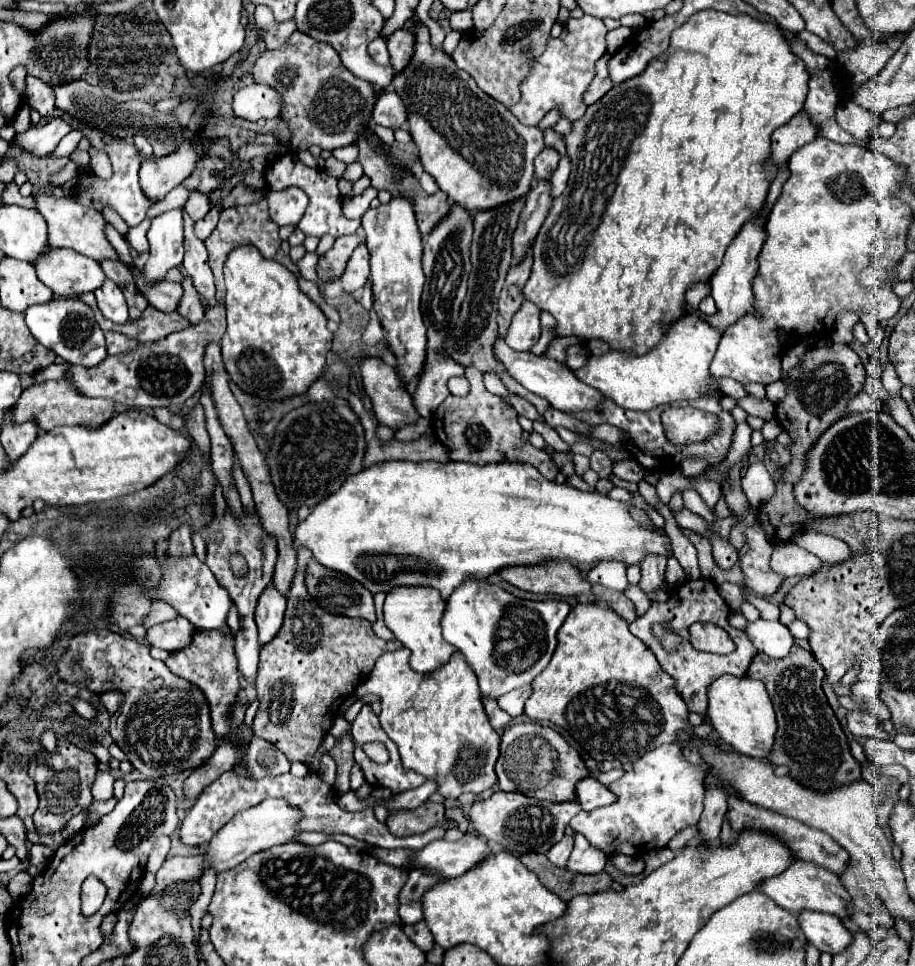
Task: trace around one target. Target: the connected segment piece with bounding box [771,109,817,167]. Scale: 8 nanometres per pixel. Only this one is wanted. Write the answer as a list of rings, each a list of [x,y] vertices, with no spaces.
[[[805,109],[799,111],[781,129],[775,129],[773,145],[771,145],[771,161],[777,167],[787,165],[793,151],[797,151],[805,143],[813,141],[815,135],[817,135],[817,127],[813,127],[813,121],[809,119],[809,113]]]

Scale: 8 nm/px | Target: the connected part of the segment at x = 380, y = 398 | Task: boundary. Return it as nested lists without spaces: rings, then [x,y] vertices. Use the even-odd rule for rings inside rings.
[[[365,357],[359,361],[363,389],[373,401],[375,415],[381,425],[401,429],[419,419],[411,395],[401,389],[395,367],[379,357]]]

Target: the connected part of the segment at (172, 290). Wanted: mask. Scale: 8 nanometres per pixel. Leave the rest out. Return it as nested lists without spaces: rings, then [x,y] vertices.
[[[137,271],[137,275],[135,275],[135,283],[137,283],[137,289],[147,297],[149,305],[153,305],[155,309],[159,309],[163,313],[173,313],[179,307],[179,301],[183,295],[183,287],[179,283],[161,281],[161,283],[145,287],[141,271]]]

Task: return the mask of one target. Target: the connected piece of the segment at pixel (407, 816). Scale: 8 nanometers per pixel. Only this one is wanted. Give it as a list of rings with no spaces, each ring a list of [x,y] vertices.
[[[427,801],[413,811],[399,811],[395,815],[389,815],[387,827],[395,837],[409,837],[409,835],[425,833],[433,827],[453,829],[457,827],[457,823],[447,819],[443,805]]]

